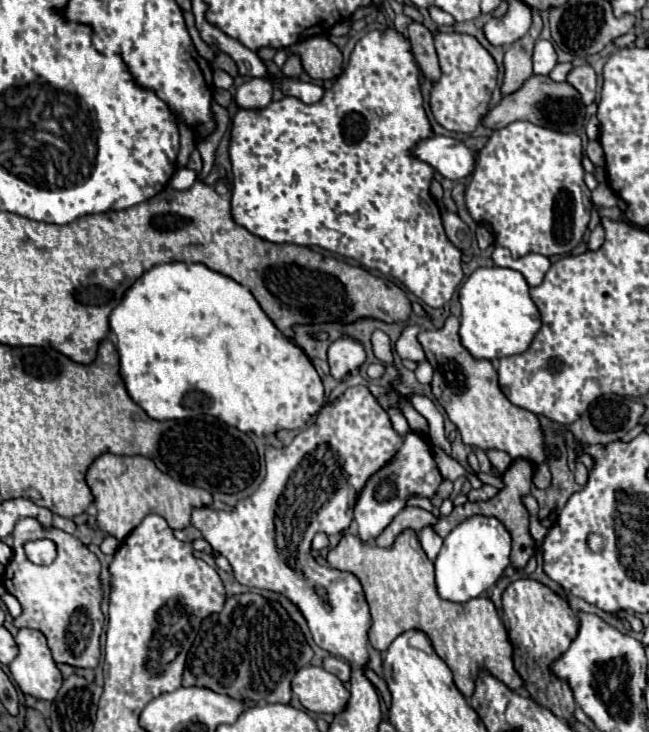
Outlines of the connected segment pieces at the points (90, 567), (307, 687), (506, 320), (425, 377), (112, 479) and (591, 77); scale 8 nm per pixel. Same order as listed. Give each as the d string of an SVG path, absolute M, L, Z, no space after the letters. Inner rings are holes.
M35 518L21 520L13 530L13 558L5 568L3 586L23 606L23 614L15 618L17 628L33 628L43 632L55 662L65 662L81 668L95 668L101 658L99 636L105 616L101 612L101 578L97 556L75 536L51 527L44 530ZM37 538L55 538L57 560L51 566L37 566L25 556L25 542Z
M305 666L295 674L291 686L301 704L317 714L343 712L351 696L343 682L321 666Z
M477 268L459 290L461 342L475 358L505 358L521 354L541 326L537 306L529 296L529 284L521 272L511 268Z
M421 362L419 368L415 370L415 376L417 376L417 380L419 380L421 384L429 384L431 378L433 378L433 368L431 368L431 364L429 364L429 362Z
M99 456L87 474L87 484L95 496L97 524L103 532L115 536L119 542L125 540L147 514L159 514L173 530L187 528L191 522L191 510L197 506L211 506L213 498L203 488L193 488L163 474L149 458L143 456ZM181 498L181 510L179 510Z
M583 64L583 66L577 66L569 72L567 76L567 82L581 94L583 102L589 104L595 100L595 90L597 90L597 78L595 78L595 72L591 66Z

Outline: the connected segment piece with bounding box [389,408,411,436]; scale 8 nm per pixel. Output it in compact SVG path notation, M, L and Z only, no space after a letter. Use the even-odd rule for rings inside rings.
M391 408L391 410L389 410L389 416L391 416L391 420L393 420L393 426L395 426L395 430L397 430L401 436L407 436L407 434L411 434L411 428L409 428L409 424L407 424L407 420L403 418L403 414L401 414L399 410Z

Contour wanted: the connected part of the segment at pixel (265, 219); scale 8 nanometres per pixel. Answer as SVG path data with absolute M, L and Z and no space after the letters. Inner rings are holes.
M395 28L387 30L373 30L367 32L353 48L349 62L341 76L333 82L333 86L325 92L325 96L315 102L315 104L305 104L299 98L285 96L281 100L273 100L269 106L261 110L245 110L239 108L239 112L233 118L233 128L231 128L231 164L233 164L233 196L231 196L231 210L233 210L233 220L247 228L251 234L267 240L267 242L289 242L289 244L299 244L299 246L321 246L329 252L337 252L347 258L355 258L359 264L363 264L369 270L379 270L385 276L397 278L405 284L409 292L413 292L419 300L423 300L431 308L439 308L445 302L451 300L455 288L463 280L463 262L461 262L461 250L453 246L443 230L441 222L441 212L433 196L429 194L429 184L433 180L435 168L429 166L427 162L421 162L413 156L413 148L433 136L429 118L423 108L423 98L419 90L419 68L411 52L409 40L397 32Z

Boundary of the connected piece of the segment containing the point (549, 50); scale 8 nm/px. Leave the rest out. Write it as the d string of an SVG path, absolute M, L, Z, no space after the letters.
M537 40L533 52L533 72L535 74L549 74L557 64L555 48L549 40Z

